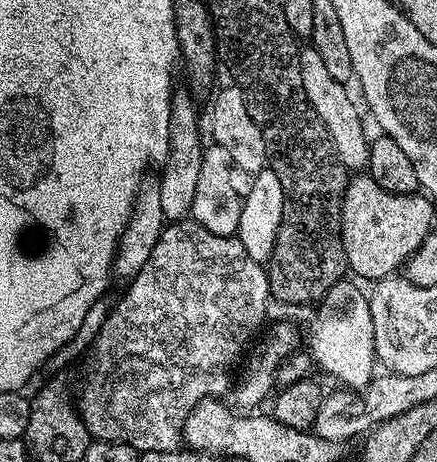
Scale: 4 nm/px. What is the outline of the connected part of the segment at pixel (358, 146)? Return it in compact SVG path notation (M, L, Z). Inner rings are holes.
M302 48L301 74L303 75L303 91L307 91L307 99L312 103L317 117L327 127L329 138L333 140L339 159L345 164L346 170L361 171L369 164L370 138L365 138L365 125L361 122L361 113L355 102L349 98L349 93L333 78L331 70L325 66L325 61L313 49Z

